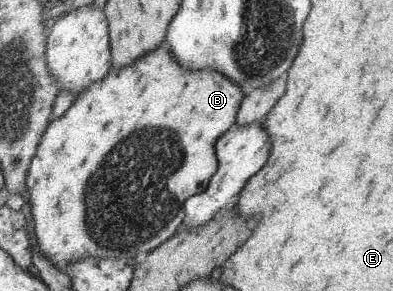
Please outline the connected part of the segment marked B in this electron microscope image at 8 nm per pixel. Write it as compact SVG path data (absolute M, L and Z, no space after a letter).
M165 44L158 45L150 53L138 57L134 63L120 67L119 70L110 67L106 77L102 77L96 83L90 83L82 93L78 93L60 117L49 120L38 141L34 157L31 157L27 167L25 185L28 191L28 205L26 207L30 209L30 230L36 237L40 255L48 259L54 267L64 271L65 266L74 263L78 257L92 255L98 259L110 259L110 257L135 256L137 253L148 253L167 240L184 221L185 215L182 209L184 201L198 193L214 173L216 169L214 144L218 137L236 123L236 112L242 98L242 91L230 79L222 77L214 69L200 69L194 72L182 69L172 59Z

